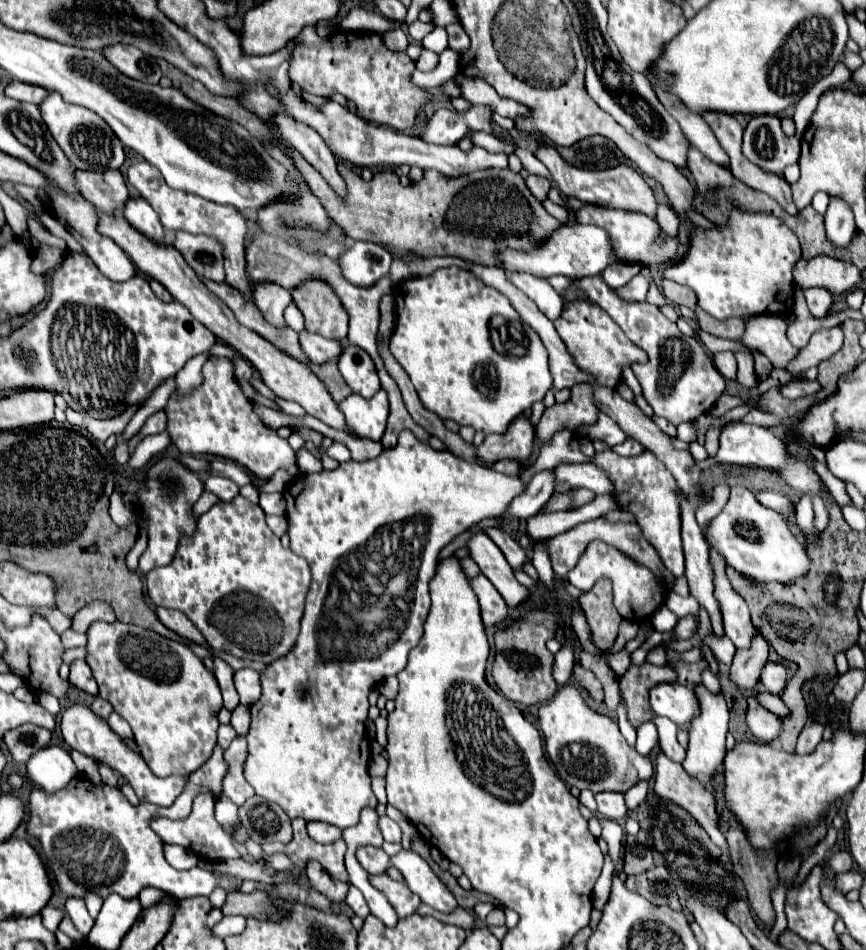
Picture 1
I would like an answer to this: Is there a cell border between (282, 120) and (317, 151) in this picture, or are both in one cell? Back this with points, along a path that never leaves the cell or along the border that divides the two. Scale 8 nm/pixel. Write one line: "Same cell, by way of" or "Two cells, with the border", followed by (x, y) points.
Same cell, by way of (315, 146)

